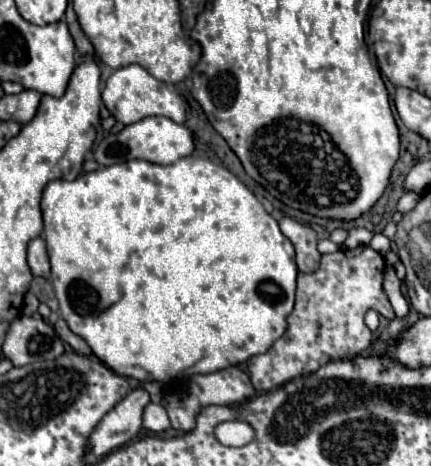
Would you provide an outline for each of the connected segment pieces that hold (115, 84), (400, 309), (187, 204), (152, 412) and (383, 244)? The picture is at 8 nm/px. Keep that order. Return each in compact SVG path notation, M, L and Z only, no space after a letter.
M128 65L128 67L116 69L106 79L106 85L102 91L102 101L108 107L108 111L112 113L112 117L124 125L142 121L144 117L152 117L152 115L162 115L176 123L184 123L184 101L174 85L154 79L140 65Z
M390 267L384 273L384 293L386 293L394 313L398 317L406 317L408 315L408 301L406 301L404 293L402 293L402 281L396 277L394 269L390 269Z
M195 145L192 155L186 155L184 159L180 159L178 163L174 165L154 165L154 163L148 163L148 161L140 161L140 159L134 159L134 161L124 161L124 163L116 163L116 165L110 165L110 167L100 167L92 173L84 173L80 177L76 177L74 181L64 181L64 179L58 179L58 181L52 181L48 183L48 187L44 189L44 197L42 197L42 215L44 215L44 239L46 239L46 251L48 251L48 257L50 257L50 265L52 265L52 287L54 287L54 293L56 293L56 299L60 303L60 315L64 317L64 321L68 323L68 327L80 335L92 349L92 353L104 363L108 365L114 373L122 375L122 377L132 377L136 381L172 381L176 377L182 377L182 375L196 375L196 373L214 373L214 371L220 371L220 369L226 369L226 367L232 367L232 365L238 365L242 361L248 361L250 357L254 355L260 355L260 353L266 353L270 349L270 345L284 335L286 331L286 315L294 309L294 291L296 291L296 259L294 259L294 245L290 243L290 239L286 235L282 235L280 227L278 227L278 221L266 213L266 209L262 207L262 203L254 197L254 193L234 175L230 173L228 169L224 169L221 164L217 164L210 159L203 159L195 154Z
M150 403L146 409L144 409L144 429L148 431L154 431L154 433L160 433L160 431L166 431L170 427L170 421L168 421L168 415L166 415L166 409L158 403Z
M376 233L374 237L372 237L372 241L370 241L370 247L374 249L374 251L378 251L378 253L386 253L388 249L390 249L390 241L388 241L388 237L384 237L382 233Z

